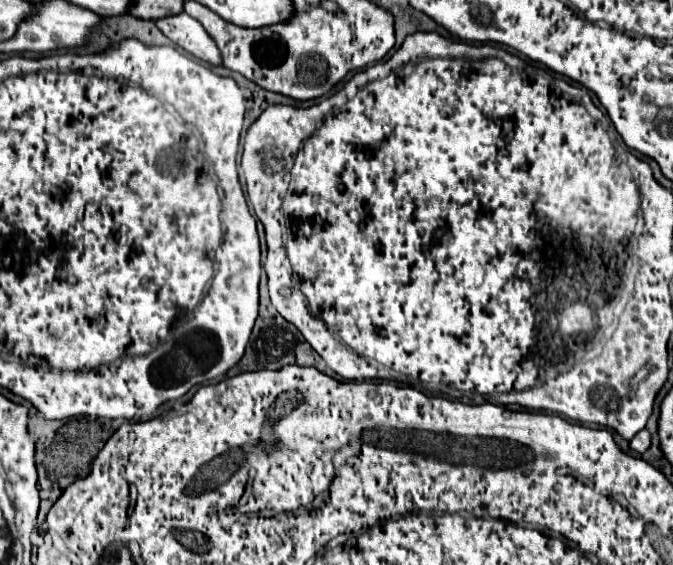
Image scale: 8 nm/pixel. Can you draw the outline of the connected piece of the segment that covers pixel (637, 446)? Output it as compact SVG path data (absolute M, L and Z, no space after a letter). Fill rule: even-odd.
M641 430L641 432L637 432L637 434L635 434L635 438L629 442L629 448L631 448L633 452L643 454L643 452L649 448L649 444L651 444L649 432L647 432L647 430Z

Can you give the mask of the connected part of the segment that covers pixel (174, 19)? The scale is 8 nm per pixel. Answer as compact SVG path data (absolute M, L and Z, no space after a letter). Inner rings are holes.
M185 12L157 20L157 28L169 40L185 48L195 58L211 62L211 64L221 64L219 50L215 42L211 40L211 36L205 32L205 28L195 18L189 18Z

